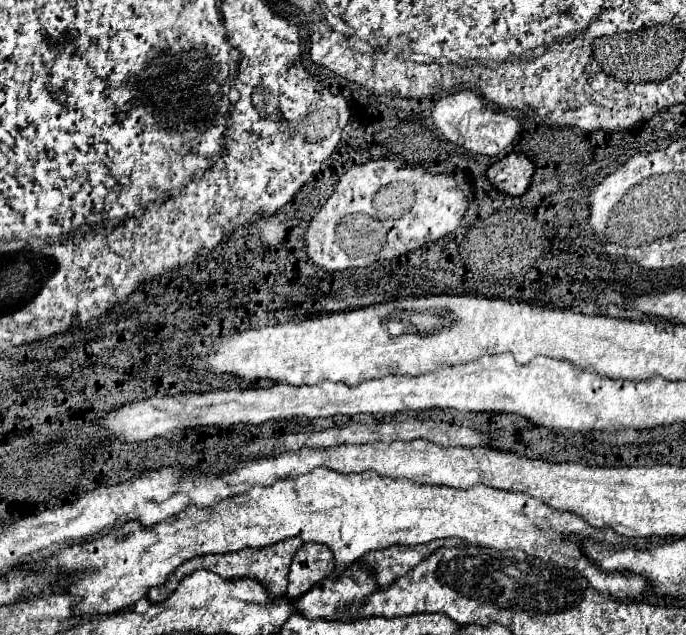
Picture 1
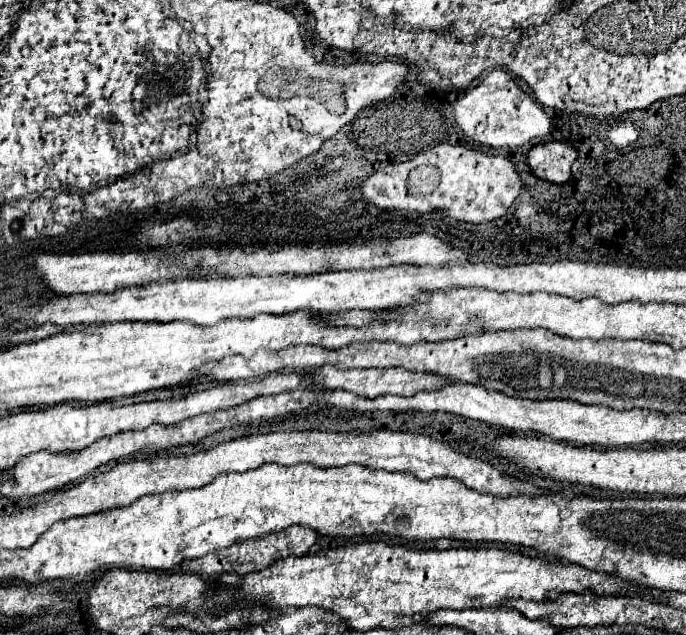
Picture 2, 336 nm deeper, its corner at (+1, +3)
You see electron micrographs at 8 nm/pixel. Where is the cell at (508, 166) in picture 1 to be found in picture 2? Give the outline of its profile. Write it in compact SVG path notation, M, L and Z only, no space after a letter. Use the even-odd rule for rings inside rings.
M550 141L534 145L528 153L528 165L540 179L550 183L566 183L572 175L570 167L576 161L578 151L566 141Z

